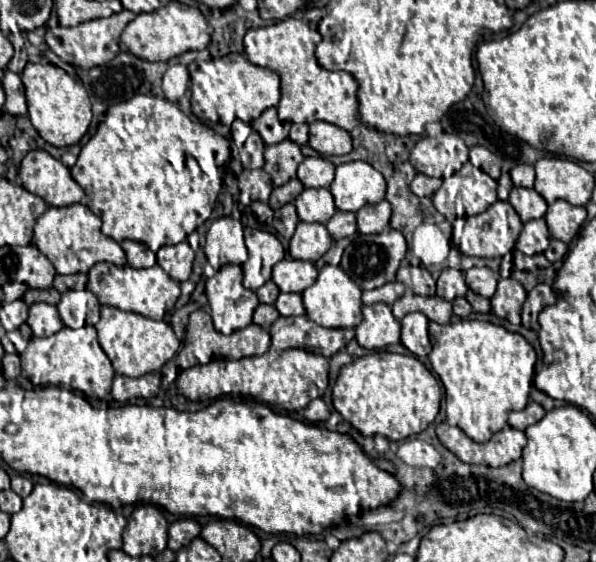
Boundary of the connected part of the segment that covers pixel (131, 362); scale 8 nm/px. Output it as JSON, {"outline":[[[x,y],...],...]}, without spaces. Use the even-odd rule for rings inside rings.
{"outline":[[[113,306],[101,308],[101,320],[95,324],[95,328],[99,332],[99,344],[109,356],[115,372],[131,378],[159,370],[165,362],[169,362],[175,356],[181,344],[173,328],[165,321],[151,320],[141,314],[125,312]]]}

